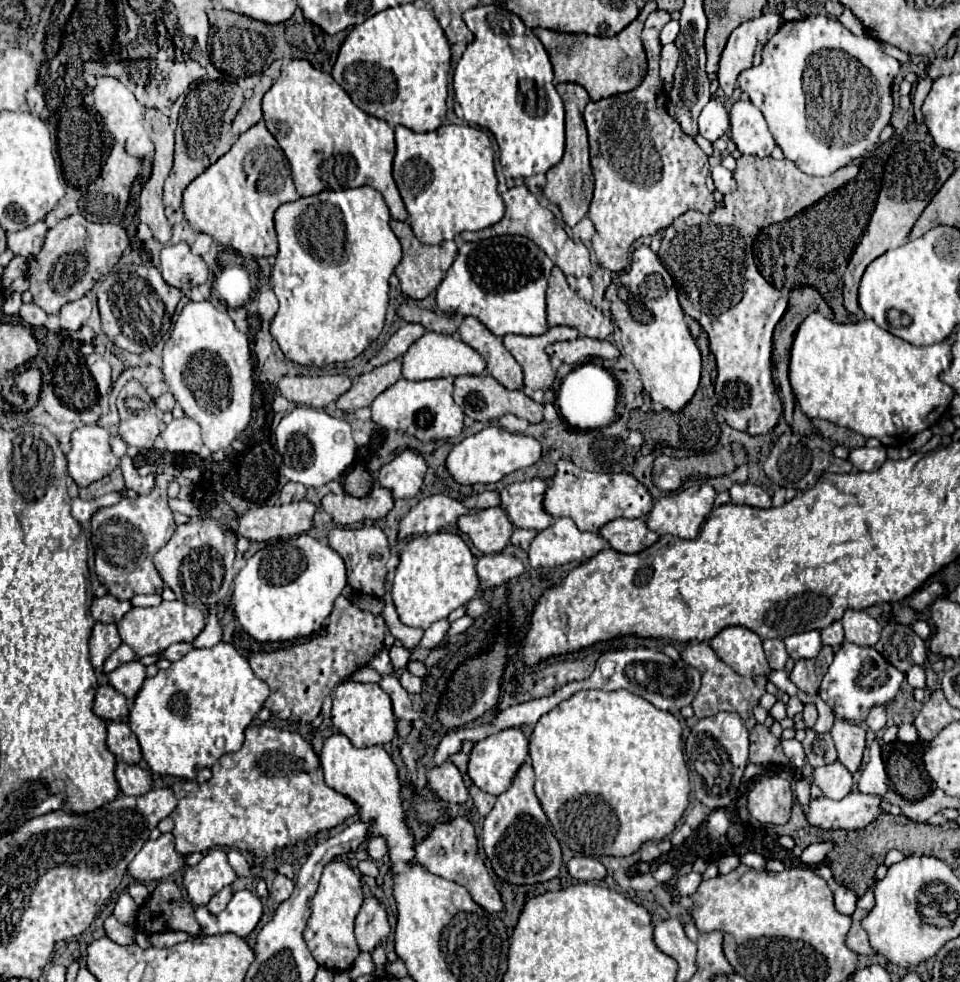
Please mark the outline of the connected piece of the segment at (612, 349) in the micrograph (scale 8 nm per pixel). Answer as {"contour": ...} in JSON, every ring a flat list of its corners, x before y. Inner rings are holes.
{"contour":[[579,337,575,341,561,341,547,347,551,357,561,359,567,365,581,365,589,359,617,359,619,349,611,341]]}

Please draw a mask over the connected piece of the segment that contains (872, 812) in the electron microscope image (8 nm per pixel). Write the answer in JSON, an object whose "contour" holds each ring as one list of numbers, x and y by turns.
{"contour":[[859,791,833,801,811,799,807,821,821,829,863,829,881,815,883,795,863,795]]}

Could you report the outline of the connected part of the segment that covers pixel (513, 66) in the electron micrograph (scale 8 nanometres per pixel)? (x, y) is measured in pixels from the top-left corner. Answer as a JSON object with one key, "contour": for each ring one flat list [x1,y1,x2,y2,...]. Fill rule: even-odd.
{"contour":[[477,5,463,13,463,21,473,31,475,41,467,45,454,70,455,114,495,135,505,177,517,179,547,173,561,161,565,149,565,111,553,85,553,67,547,51,523,21,505,7],[521,83,529,85,523,89]]}

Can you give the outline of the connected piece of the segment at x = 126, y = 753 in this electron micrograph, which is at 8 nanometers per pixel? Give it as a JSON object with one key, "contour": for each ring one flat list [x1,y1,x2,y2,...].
{"contour":[[111,721,107,725,107,747,117,759,129,765,135,765,141,761,139,741,129,729,129,725,123,721]]}

